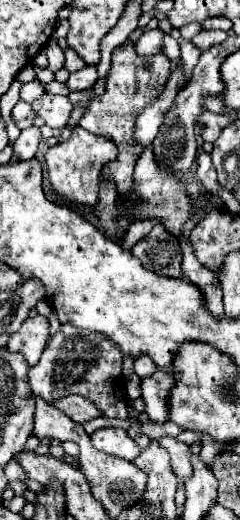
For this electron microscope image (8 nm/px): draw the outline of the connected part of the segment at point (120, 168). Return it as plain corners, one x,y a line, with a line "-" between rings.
120,44
118,48
112,50
112,68
106,76
104,92
92,98
92,102
84,110
84,116
78,122
88,132
110,136
116,142
118,156
114,162
108,162
106,174
116,182
120,194
128,194
132,190
134,164
142,152
142,146
132,148
132,128
134,128
136,112
140,112
140,108
156,100
156,96
164,90
168,76
170,76
170,60
166,56
164,58
138,56
134,44

